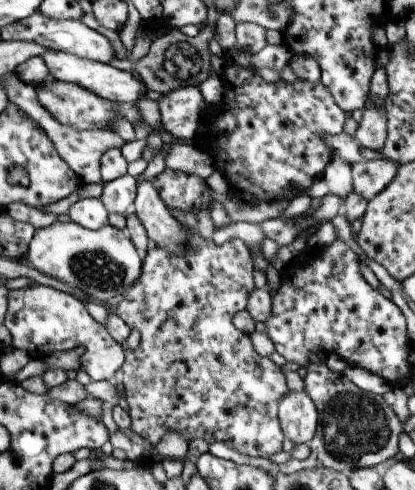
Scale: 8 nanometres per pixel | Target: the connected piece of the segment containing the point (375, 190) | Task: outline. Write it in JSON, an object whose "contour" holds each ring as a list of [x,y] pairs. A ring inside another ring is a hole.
{"contour":[[[363,159],[352,164],[353,192],[371,201],[395,177],[397,163],[386,159]]]}

